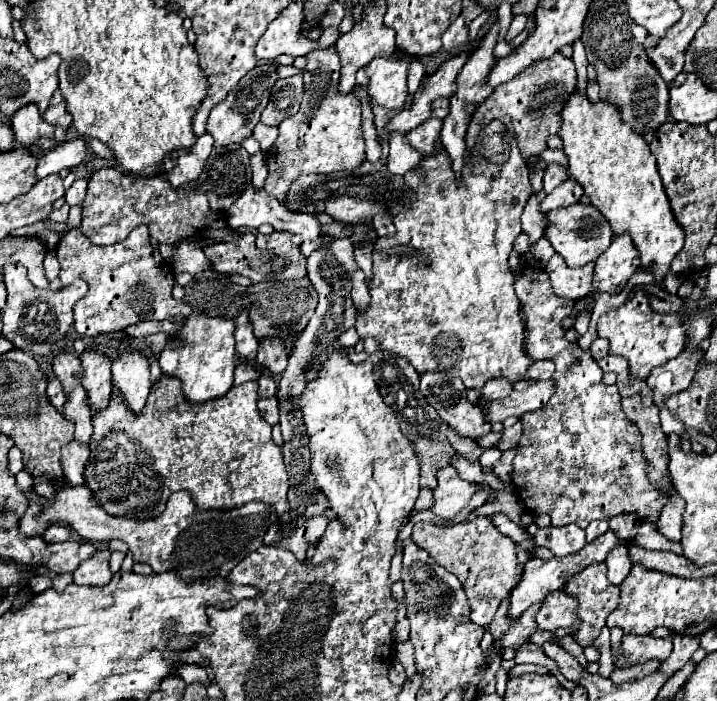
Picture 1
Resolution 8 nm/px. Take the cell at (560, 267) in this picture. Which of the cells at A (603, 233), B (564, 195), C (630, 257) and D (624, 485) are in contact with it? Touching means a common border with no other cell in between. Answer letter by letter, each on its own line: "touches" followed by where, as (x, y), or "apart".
A: touches (572, 266)
B: apart
C: touches (592, 276)
D: touches (554, 290)

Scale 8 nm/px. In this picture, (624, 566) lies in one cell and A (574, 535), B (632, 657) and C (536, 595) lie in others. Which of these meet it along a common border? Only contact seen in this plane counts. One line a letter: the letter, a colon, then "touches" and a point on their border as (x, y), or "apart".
A: apart
B: apart
C: touches (611, 550)

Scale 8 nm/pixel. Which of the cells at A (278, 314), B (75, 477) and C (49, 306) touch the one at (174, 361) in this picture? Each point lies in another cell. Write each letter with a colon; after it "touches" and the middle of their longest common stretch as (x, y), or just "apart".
A: touches (212, 317)
B: apart
C: apart

